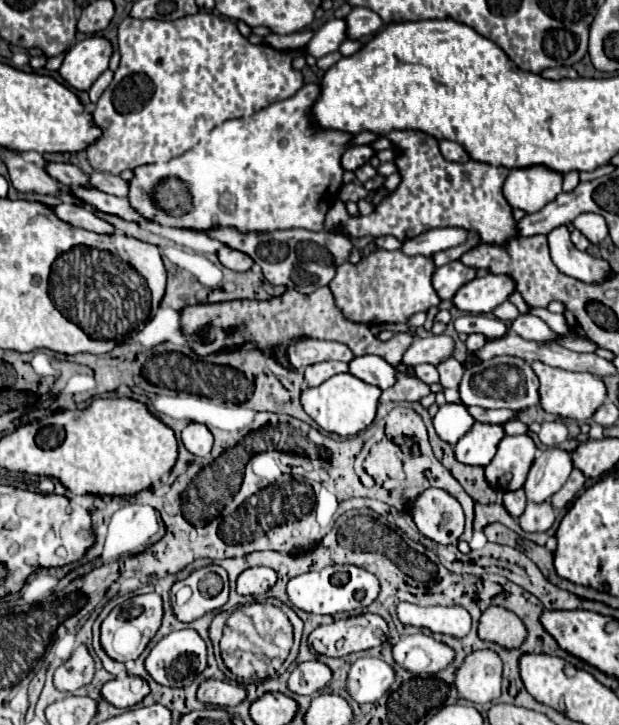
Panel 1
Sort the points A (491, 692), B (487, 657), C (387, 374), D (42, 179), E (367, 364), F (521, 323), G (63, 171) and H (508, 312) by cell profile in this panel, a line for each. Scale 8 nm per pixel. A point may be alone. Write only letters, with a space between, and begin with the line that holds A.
A B
C E
D
F
G
H

